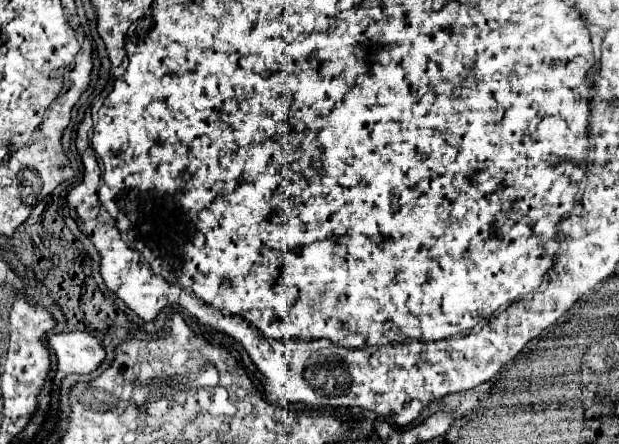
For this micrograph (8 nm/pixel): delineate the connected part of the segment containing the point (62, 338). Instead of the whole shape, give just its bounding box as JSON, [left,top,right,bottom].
[47,330,105,380]

